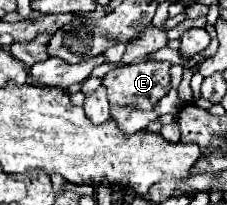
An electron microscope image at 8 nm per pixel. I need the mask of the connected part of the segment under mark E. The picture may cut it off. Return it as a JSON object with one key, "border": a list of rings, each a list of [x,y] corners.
{"border":[[[140,61],[124,67],[114,67],[102,85],[108,89],[110,105],[136,105],[152,111],[154,105],[170,91],[170,63]]]}

